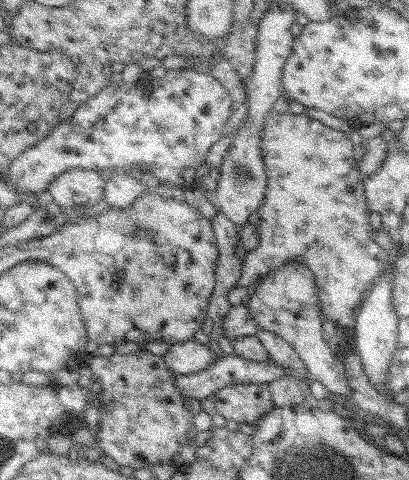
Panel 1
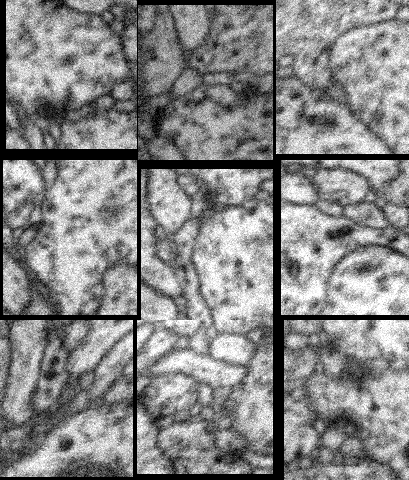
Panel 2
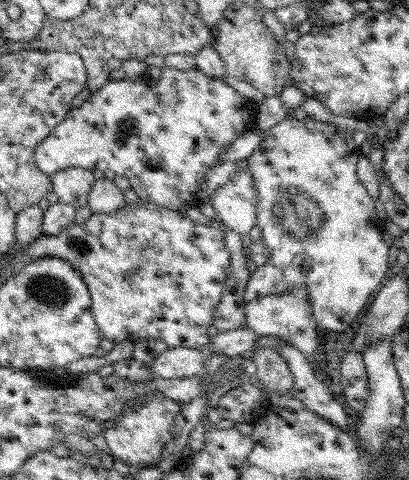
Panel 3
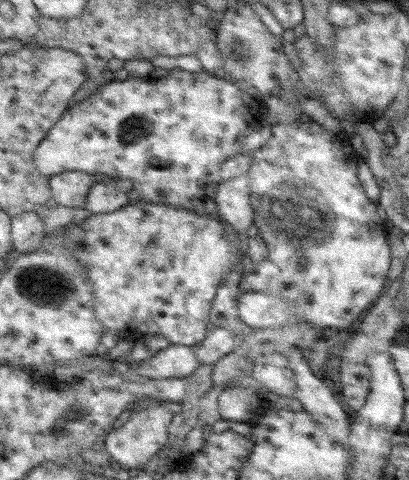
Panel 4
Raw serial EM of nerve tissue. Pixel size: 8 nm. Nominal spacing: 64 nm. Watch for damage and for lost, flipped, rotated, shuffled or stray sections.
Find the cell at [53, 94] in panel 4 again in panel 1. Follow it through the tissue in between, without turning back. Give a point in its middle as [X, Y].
[12, 77]

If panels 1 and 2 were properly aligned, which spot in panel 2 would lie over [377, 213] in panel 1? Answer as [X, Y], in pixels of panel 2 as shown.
[38, 212]

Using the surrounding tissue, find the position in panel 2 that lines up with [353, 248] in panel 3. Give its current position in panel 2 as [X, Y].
[59, 245]

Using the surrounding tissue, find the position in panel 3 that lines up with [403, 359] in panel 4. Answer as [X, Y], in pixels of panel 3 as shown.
[402, 360]

